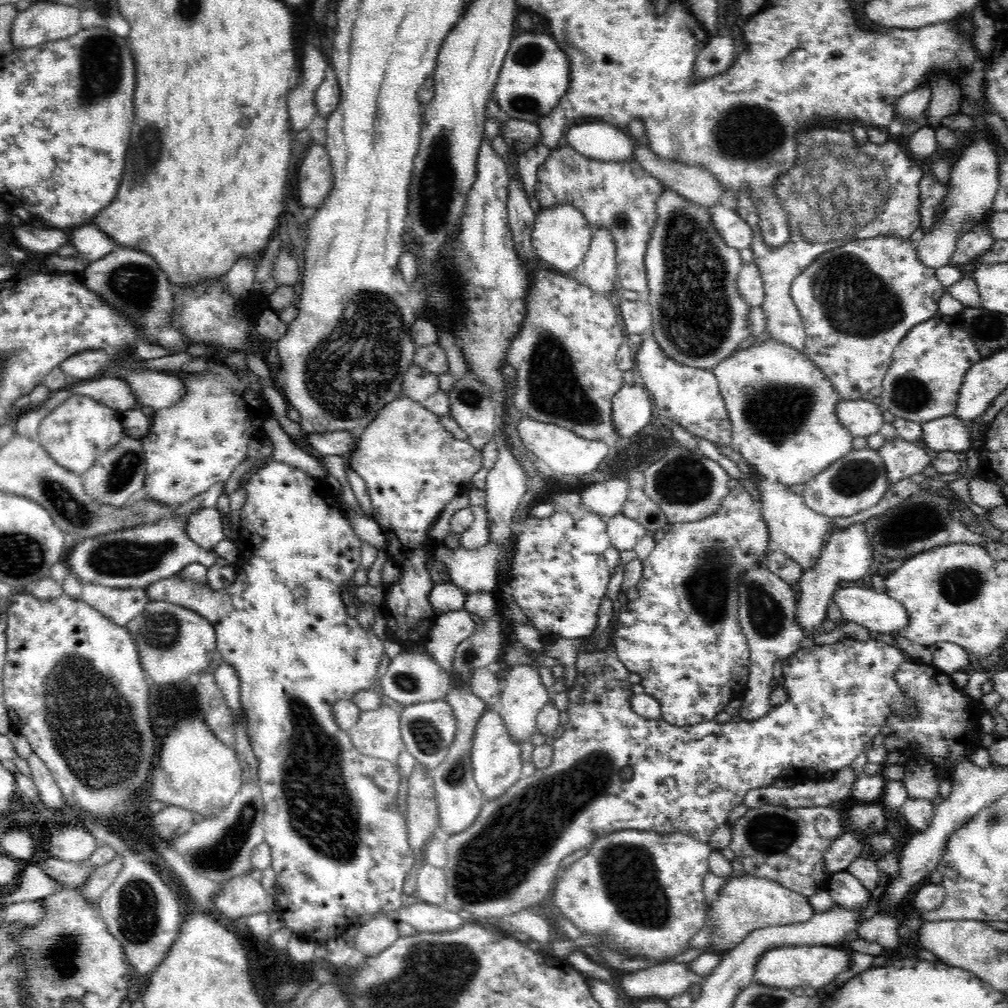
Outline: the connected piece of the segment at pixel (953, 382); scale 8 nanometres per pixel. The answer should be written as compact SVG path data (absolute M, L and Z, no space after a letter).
M941 313L930 317L922 324L916 324L894 348L892 362L885 374L882 392L879 396L879 407L888 410L894 416L917 423L925 423L935 418L952 415L956 410L959 390L967 370L982 360L978 347L968 338L954 338L954 332L962 326L962 316L945 316Z

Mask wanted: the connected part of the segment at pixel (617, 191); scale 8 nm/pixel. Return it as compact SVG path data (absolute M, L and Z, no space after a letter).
M564 142L555 149L551 149L545 162L538 168L535 186L536 199L538 199L541 209L572 205L574 209L578 209L586 217L593 235L596 235L601 229L608 230L608 233L614 239L614 243L616 243L615 261L620 284L626 290L638 291L640 300L648 299L650 294L644 256L646 256L648 242L651 240L656 227L656 218L658 218L657 201L664 192L663 183L644 171L638 161L630 159L622 162L604 162L591 159L578 153L568 143Z

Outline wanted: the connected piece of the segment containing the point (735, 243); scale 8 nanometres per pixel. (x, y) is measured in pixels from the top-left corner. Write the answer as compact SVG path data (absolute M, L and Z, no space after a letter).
M731 203L712 206L709 210L711 221L726 245L738 251L750 248L752 228L737 214Z

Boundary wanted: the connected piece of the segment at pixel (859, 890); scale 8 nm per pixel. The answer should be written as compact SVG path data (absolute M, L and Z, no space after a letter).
M846 870L832 873L826 888L835 904L845 910L860 910L868 906L870 890Z

